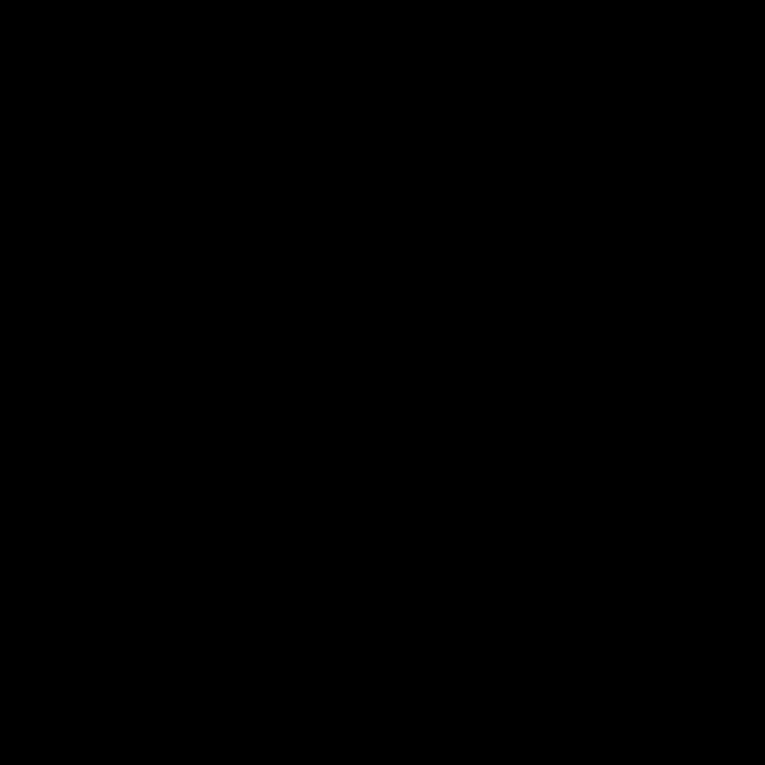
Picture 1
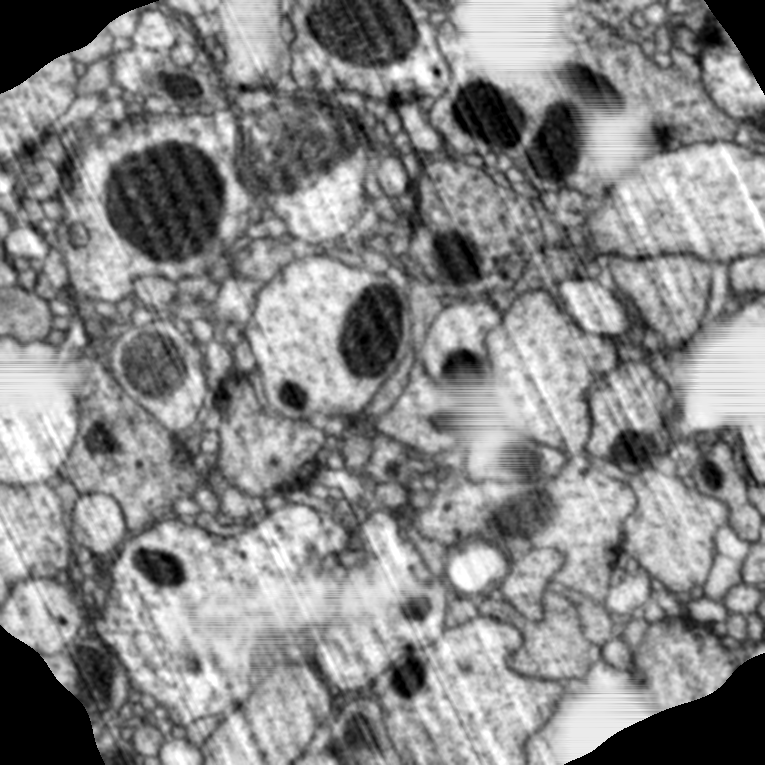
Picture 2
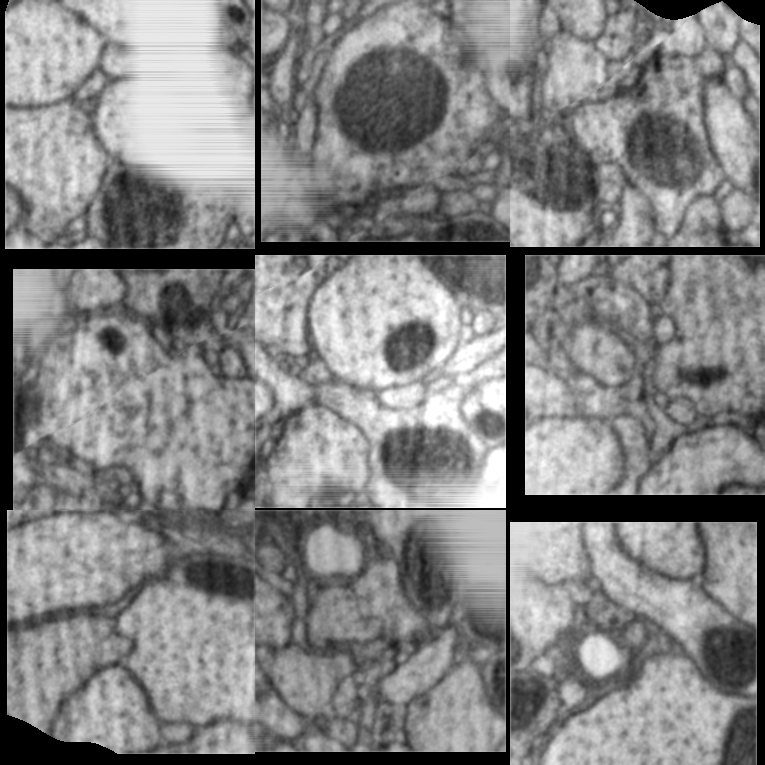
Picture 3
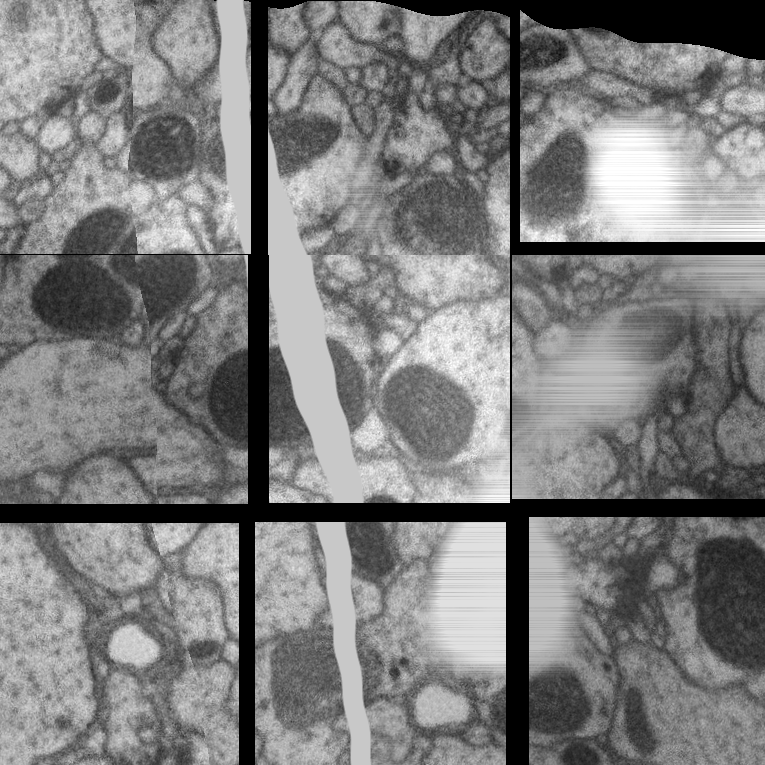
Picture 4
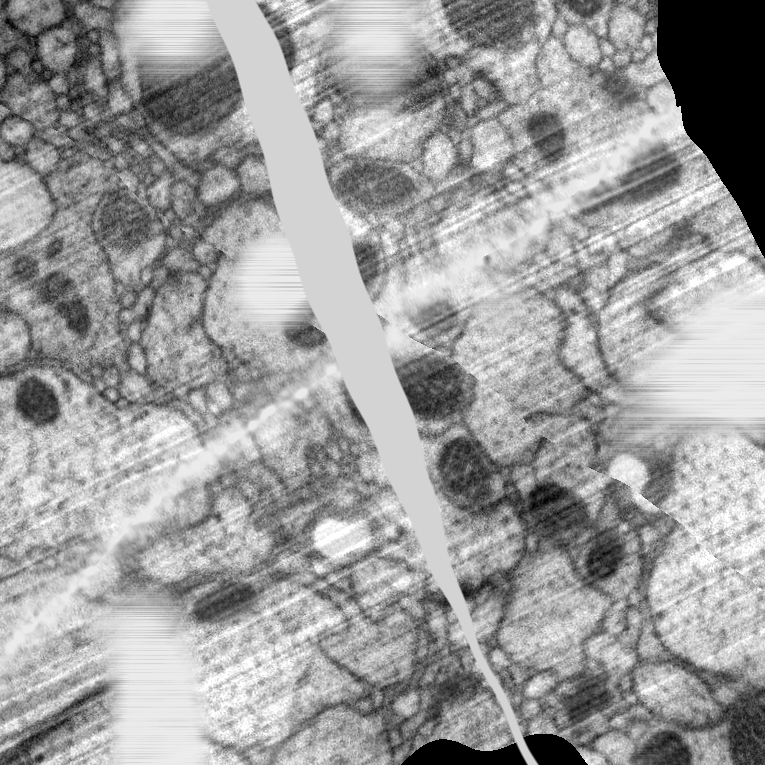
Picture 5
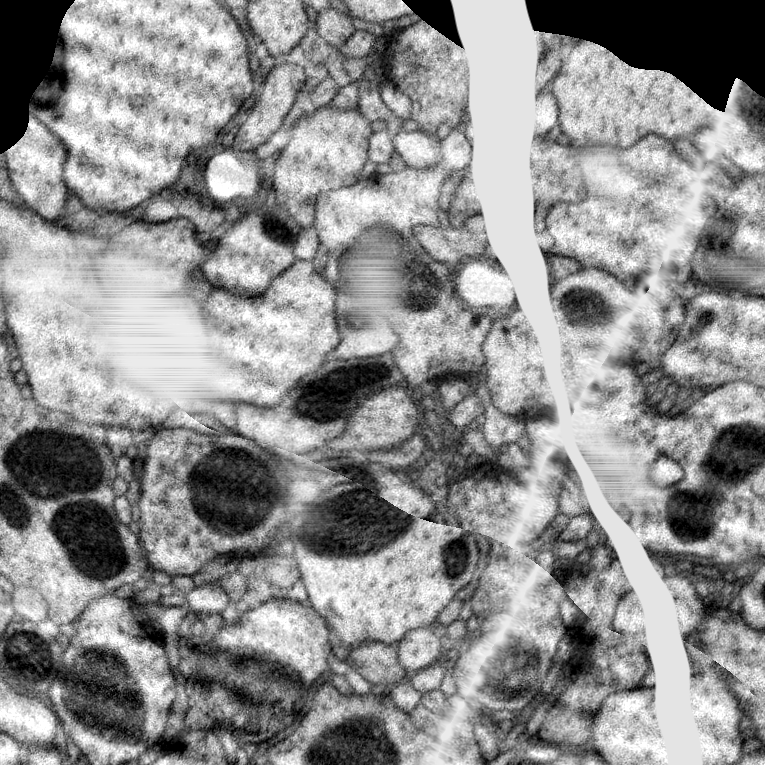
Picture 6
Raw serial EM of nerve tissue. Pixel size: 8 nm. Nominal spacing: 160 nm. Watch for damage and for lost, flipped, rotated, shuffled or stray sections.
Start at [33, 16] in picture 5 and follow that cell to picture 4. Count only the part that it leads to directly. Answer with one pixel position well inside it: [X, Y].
[745, 149]

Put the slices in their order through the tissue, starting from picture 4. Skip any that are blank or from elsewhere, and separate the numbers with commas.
4, 6, 2, 5, 3

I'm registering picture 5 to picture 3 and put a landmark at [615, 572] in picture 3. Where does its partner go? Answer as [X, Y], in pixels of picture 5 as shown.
[624, 387]

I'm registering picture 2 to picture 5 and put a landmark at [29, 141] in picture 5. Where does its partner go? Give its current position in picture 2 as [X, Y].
[27, 345]

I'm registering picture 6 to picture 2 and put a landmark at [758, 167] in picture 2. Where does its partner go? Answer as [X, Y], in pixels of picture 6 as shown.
[7, 278]

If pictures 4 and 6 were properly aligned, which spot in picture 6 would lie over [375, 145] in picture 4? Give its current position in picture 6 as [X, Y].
[180, 739]

